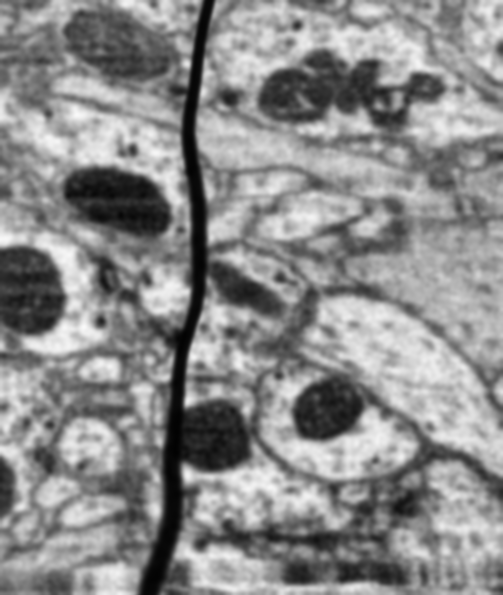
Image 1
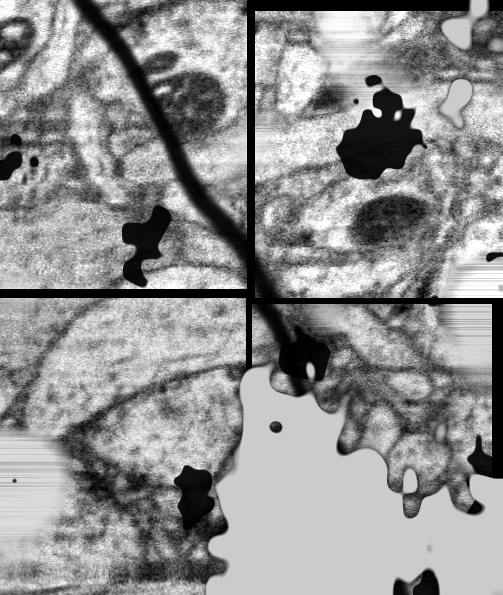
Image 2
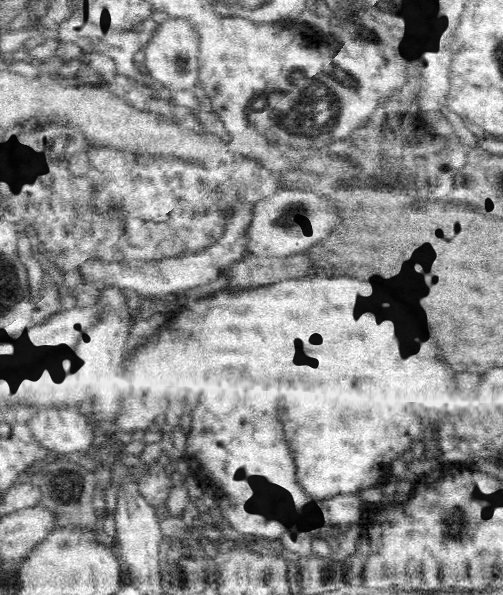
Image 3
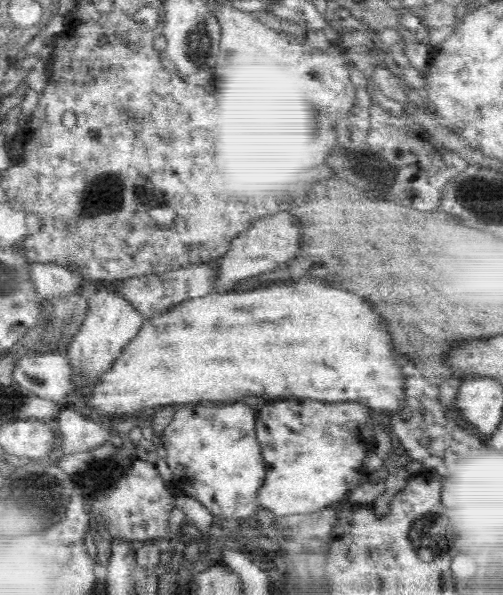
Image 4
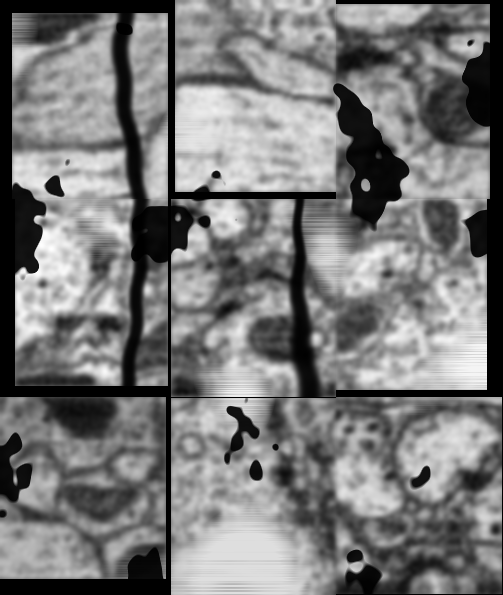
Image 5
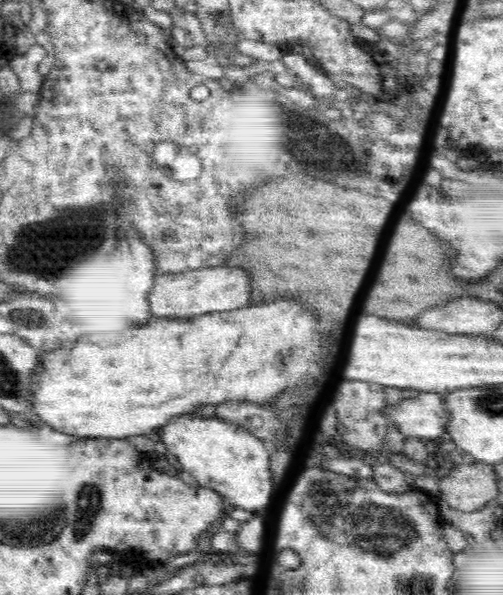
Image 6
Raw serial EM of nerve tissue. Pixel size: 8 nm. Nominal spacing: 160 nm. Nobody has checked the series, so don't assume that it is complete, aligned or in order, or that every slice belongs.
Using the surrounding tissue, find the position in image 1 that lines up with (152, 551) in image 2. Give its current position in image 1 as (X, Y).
(345, 556)

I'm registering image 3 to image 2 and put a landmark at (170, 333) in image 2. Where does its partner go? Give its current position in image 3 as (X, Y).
(343, 331)

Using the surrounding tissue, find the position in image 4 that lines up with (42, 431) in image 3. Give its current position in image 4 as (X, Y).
(24, 440)

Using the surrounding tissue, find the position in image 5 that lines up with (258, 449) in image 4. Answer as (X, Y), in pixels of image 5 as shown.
(392, 447)

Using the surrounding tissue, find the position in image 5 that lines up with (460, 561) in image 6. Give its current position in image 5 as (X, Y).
(217, 366)

